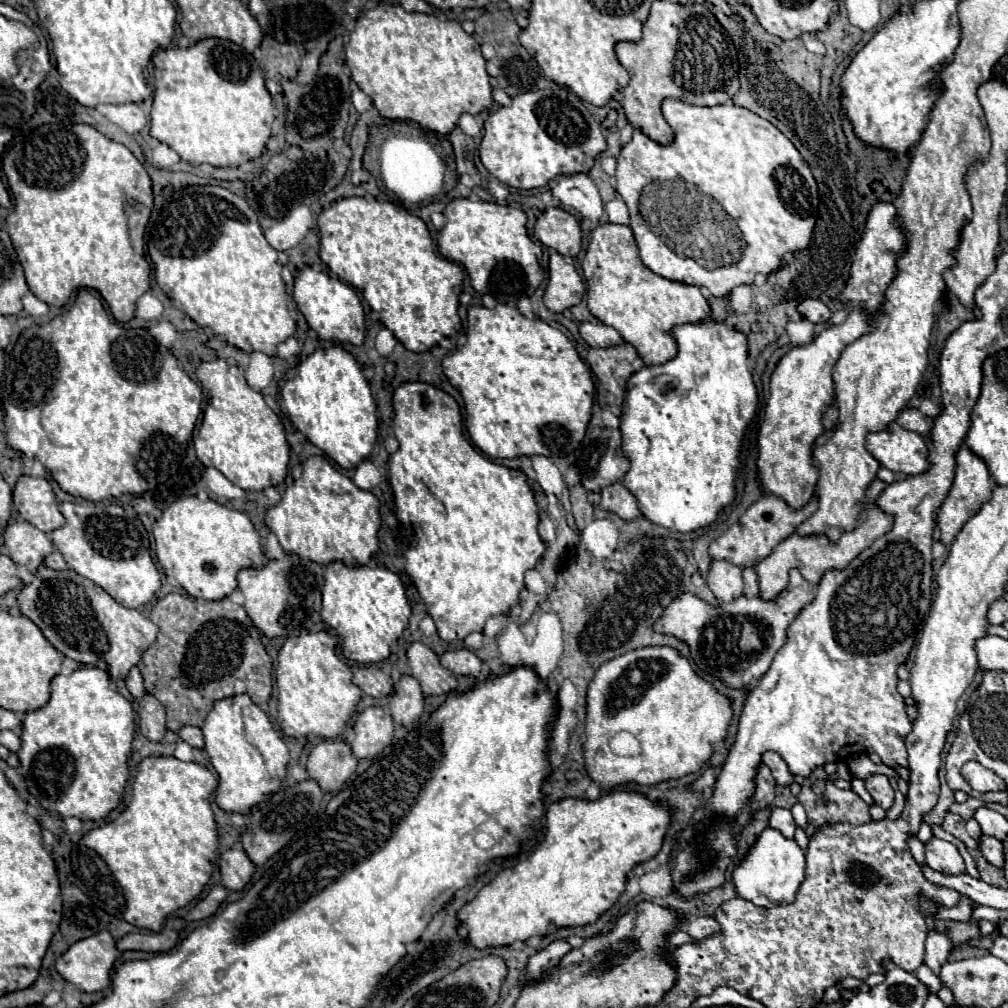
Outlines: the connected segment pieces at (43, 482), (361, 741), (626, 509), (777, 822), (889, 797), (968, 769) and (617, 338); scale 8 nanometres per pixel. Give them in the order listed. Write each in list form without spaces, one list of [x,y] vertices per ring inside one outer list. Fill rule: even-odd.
[[[20,476],[14,486],[14,506],[24,520],[42,532],[52,532],[66,522],[58,510],[52,484],[46,478]]]
[[[366,708],[354,724],[354,742],[350,744],[352,754],[362,758],[378,756],[390,742],[394,734],[394,720],[384,708]]]
[[[616,482],[616,484],[612,484],[612,486],[602,490],[600,508],[620,516],[626,522],[640,518],[640,510],[638,510],[636,498],[620,482]]]
[[[772,808],[770,828],[776,828],[776,830],[782,832],[786,838],[792,838],[792,836],[794,836],[794,830],[796,830],[792,812],[790,812],[790,810],[784,810],[784,808]]]
[[[880,774],[870,776],[866,780],[866,788],[868,788],[868,792],[872,794],[872,798],[876,800],[876,804],[880,808],[888,810],[894,804],[894,790],[892,790],[892,786],[890,786],[886,776],[880,776]]]
[[[966,762],[962,766],[964,780],[978,792],[990,792],[990,790],[1004,790],[1004,782],[988,768],[984,768],[980,762]]]
[[[584,322],[584,324],[580,324],[580,336],[592,348],[608,348],[608,346],[622,344],[622,336],[614,328],[606,326],[606,324]]]

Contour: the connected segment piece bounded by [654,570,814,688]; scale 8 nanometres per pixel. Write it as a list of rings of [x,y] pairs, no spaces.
[[[792,570],[788,590],[772,602],[760,600],[760,596],[752,600],[740,596],[728,604],[712,606],[692,594],[682,594],[664,610],[664,616],[656,622],[654,630],[688,642],[692,660],[702,674],[710,674],[730,688],[750,688],[758,676],[768,672],[776,652],[786,640],[788,624],[798,616],[804,604],[812,600],[814,592],[810,584],[800,576],[800,572]]]

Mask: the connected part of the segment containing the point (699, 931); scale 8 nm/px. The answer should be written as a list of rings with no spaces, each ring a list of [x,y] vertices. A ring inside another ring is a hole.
[[[702,916],[702,918],[692,918],[686,926],[686,932],[696,938],[696,940],[706,940],[714,934],[720,932],[720,924],[712,916]]]

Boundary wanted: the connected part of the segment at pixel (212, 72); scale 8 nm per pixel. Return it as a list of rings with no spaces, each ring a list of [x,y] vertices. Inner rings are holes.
[[[204,38],[190,48],[158,50],[152,58],[155,87],[152,103],[150,136],[168,144],[178,156],[190,164],[238,166],[258,158],[272,132],[274,104],[260,76],[260,68],[252,54],[244,52],[234,42],[220,38]]]

